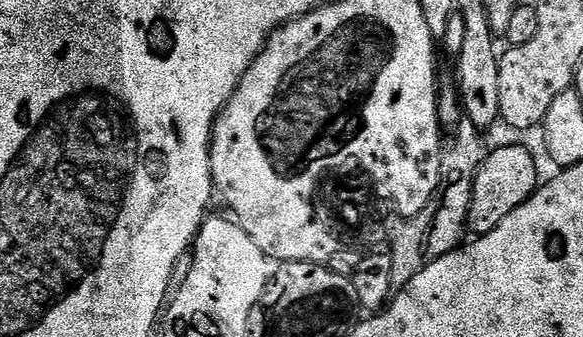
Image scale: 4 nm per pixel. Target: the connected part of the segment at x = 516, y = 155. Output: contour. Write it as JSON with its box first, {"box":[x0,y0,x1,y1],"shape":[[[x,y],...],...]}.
{"box":[466,143,541,237],"shape":[[[511,143],[508,147],[488,150],[479,172],[475,175],[471,200],[467,210],[466,230],[472,236],[478,237],[497,229],[513,209],[517,209],[529,197],[535,194],[541,186],[539,167],[535,164],[535,155],[527,147],[518,147]]]}

